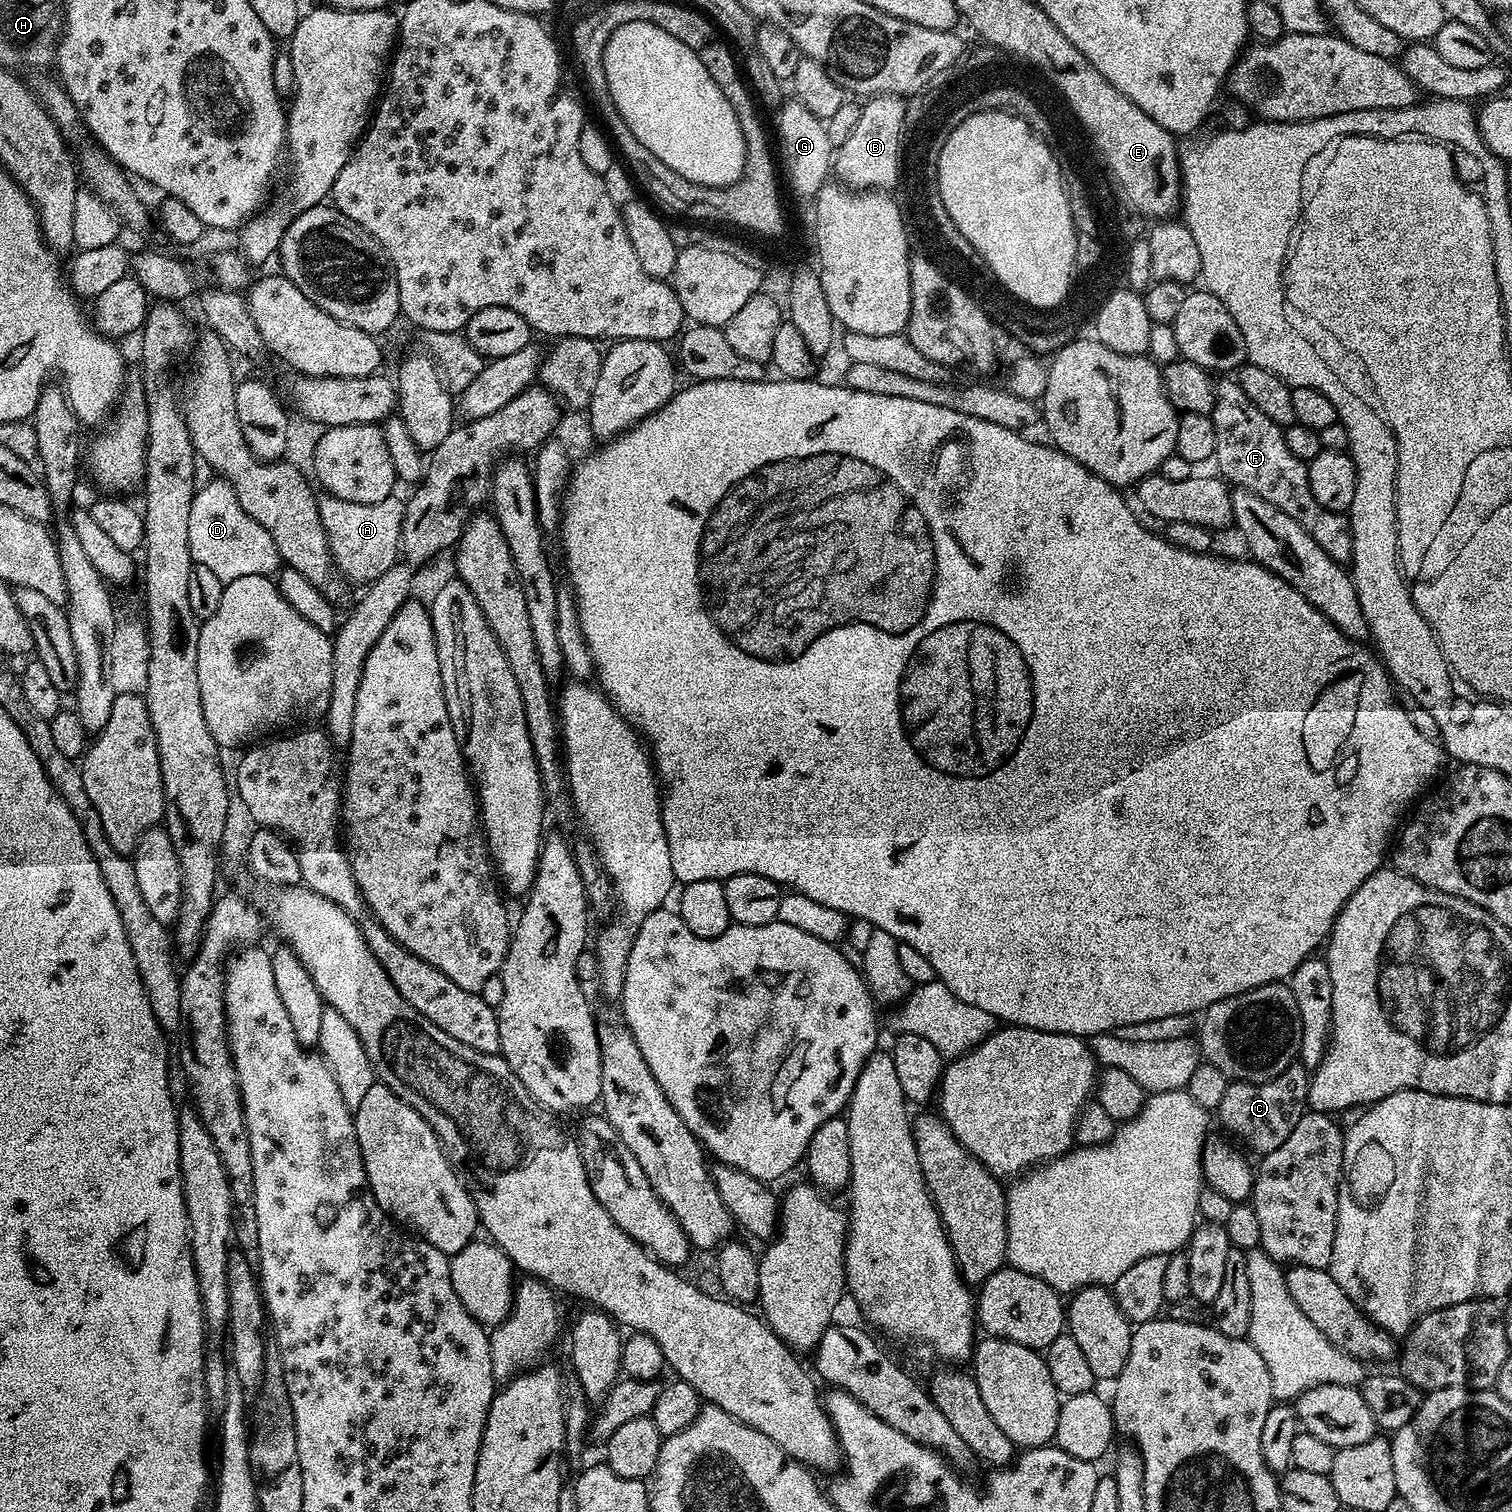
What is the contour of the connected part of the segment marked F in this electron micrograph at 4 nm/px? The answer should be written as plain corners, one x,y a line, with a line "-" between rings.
1235,378
1217,379
1215,385
1216,401
1210,415
1214,422
1214,434
1216,435
1214,464
1220,467
1219,475
1229,485
1250,490
1258,494
1258,498
1266,498
1270,506
1278,506
1282,514
1290,514
1290,518
1294,518
1294,522
1298,522
1298,526
1302,526
1306,534
1310,534
1310,538
1314,538
1314,542
1318,542
1318,546
1322,546
1322,550
1326,550
1326,554
1334,558
1334,562
1347,565
1351,561
1354,550
1354,538
1348,525
1348,517
1343,512
1328,512
1322,506
1318,506
1318,498
1314,498
1314,493
1310,491
1310,474
1307,463
1294,458
1294,454
1290,454
1290,449
1286,447
1284,429
1270,422
1270,418
1266,418
1266,414
1262,414
1262,410
1258,410
1258,406
1254,406
1254,402
1246,398
1242,386
1238,386

